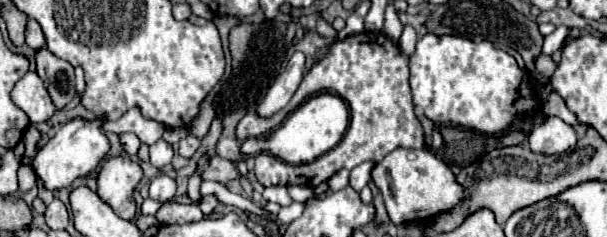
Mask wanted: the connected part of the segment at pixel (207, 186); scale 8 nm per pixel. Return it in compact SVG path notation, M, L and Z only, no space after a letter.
M203 181L201 195L216 195L218 200L225 205L237 207L243 211L254 213L265 220L275 220L275 216L267 214L263 208L256 206L252 201L232 193L222 183L216 181Z

